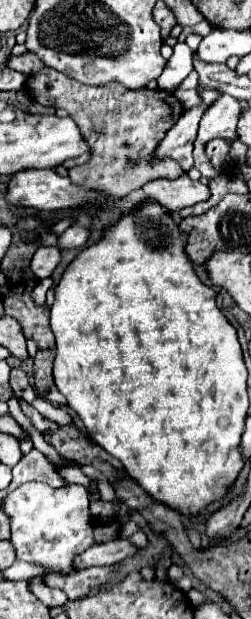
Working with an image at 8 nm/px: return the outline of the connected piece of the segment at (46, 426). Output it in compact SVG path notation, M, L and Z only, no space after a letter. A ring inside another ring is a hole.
M19 400L19 404L21 404L23 412L31 418L31 422L35 424L35 428L37 428L41 434L51 432L51 430L57 430L57 424L55 424L55 422L51 422L51 420L47 420L47 418L43 418L43 416L41 416L33 406L29 406L25 400Z

